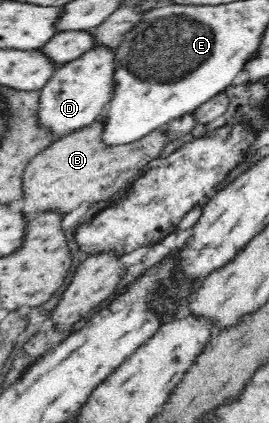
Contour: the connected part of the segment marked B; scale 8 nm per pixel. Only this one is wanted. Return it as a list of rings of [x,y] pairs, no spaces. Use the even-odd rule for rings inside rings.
[[[95,120],[91,125],[55,140],[47,149],[38,153],[21,175],[25,218],[30,213],[59,212],[66,214],[81,203],[105,201],[123,189],[137,173],[159,160],[168,137],[163,129],[155,130],[137,141],[116,146],[103,144],[103,122]]]

